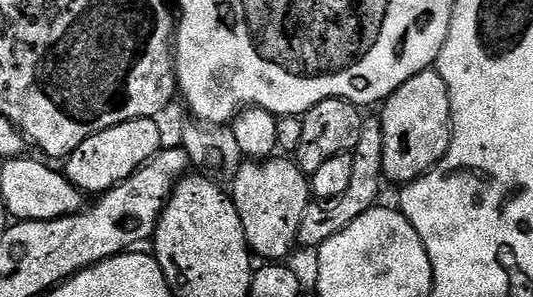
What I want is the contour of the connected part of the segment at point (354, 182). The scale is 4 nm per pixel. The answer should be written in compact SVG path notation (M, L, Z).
M365 119L362 138L358 142L352 161L354 162L354 174L350 177L350 186L346 190L346 194L342 194L336 200L309 203L306 214L302 214L302 226L298 237L301 245L305 244L306 247L312 248L311 250L319 249L321 244L334 238L334 234L346 230L346 226L350 226L350 222L354 222L354 218L358 218L369 212L371 208L377 207L379 200L376 199L380 196L380 184L382 185L384 175L382 130L379 119Z

